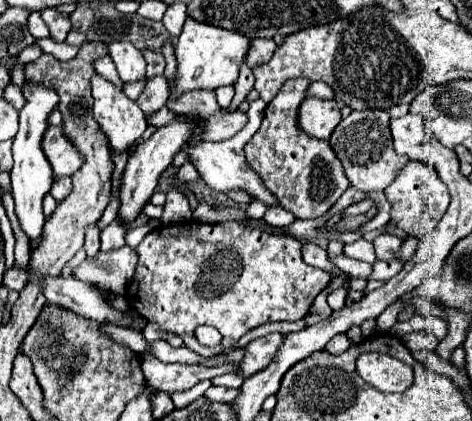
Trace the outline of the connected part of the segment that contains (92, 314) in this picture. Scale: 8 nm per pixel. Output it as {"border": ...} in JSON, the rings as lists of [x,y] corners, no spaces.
{"border":[[[59,277],[45,279],[43,291],[45,291],[45,297],[49,303],[61,305],[87,319],[109,321],[109,323],[117,323],[123,327],[131,325],[127,311],[123,313],[123,311],[111,309],[95,287],[91,287],[79,279],[67,279],[67,281],[59,279]]]}

